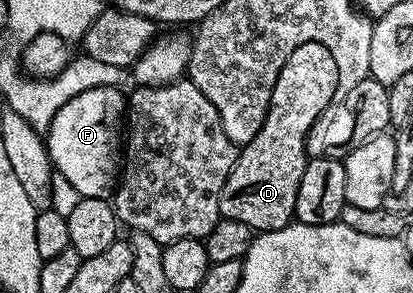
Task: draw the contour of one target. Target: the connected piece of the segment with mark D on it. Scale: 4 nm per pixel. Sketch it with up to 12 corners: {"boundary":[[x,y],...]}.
{"boundary":[[300,44],[260,132],[238,151],[219,215],[290,225],[306,138],[338,87],[336,56]]}

